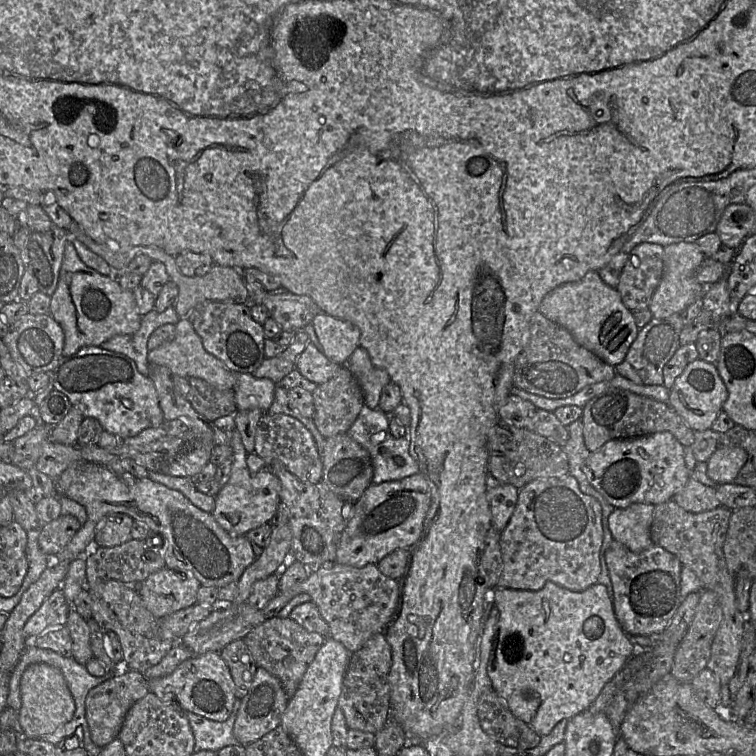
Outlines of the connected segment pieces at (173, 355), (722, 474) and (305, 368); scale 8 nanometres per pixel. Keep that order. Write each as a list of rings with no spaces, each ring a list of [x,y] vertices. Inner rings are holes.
[[[181,319],[175,326],[175,337],[171,341],[166,341],[157,349],[149,351],[150,365],[166,366],[173,376],[196,377],[219,389],[233,390],[239,372],[231,371],[220,359],[204,348],[201,337],[188,319]]]
[[[719,446],[707,461],[707,475],[717,485],[733,483],[746,461],[742,448]]]
[[[312,342],[306,346],[296,362],[296,369],[317,385],[329,381],[340,367],[340,364],[325,357]]]

